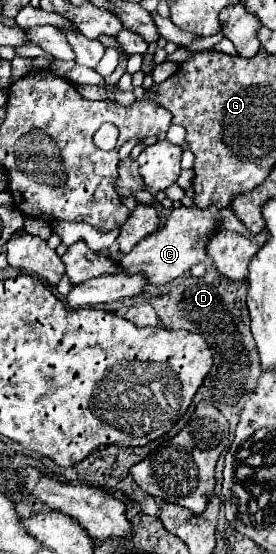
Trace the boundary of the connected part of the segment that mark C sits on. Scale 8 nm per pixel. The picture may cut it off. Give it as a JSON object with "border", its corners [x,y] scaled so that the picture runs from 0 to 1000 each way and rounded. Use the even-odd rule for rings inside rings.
{"border":[[[641,374],[620,381],[605,399],[583,413],[547,421],[533,431],[511,431],[467,457],[438,453],[359,453],[373,464],[395,464],[424,482],[438,482],[460,496],[518,496],[547,514],[591,514],[620,504],[685,489],[707,475],[750,468],[743,460],[743,431],[757,431],[764,417],[786,406],[786,392],[772,388],[772,374],[721,377],[721,374]]]}

